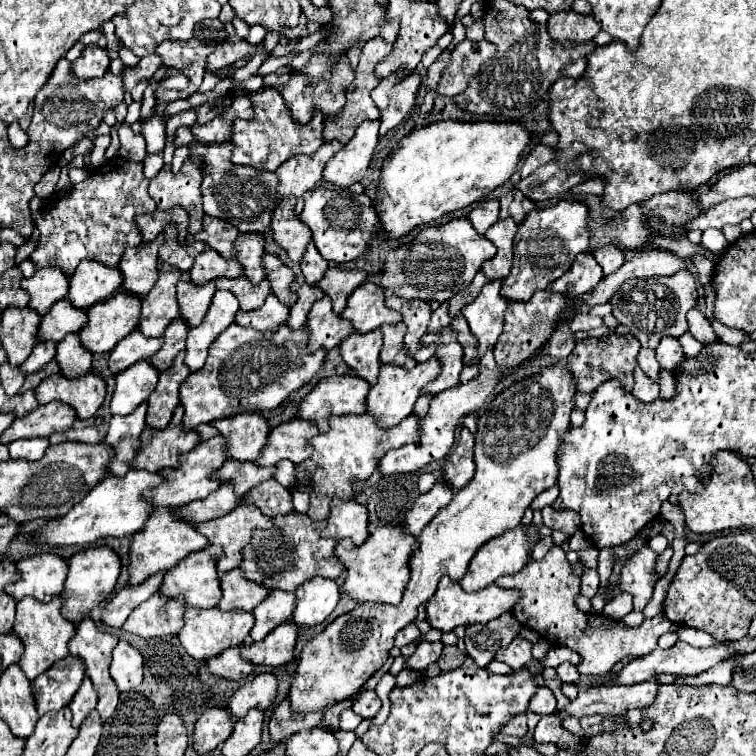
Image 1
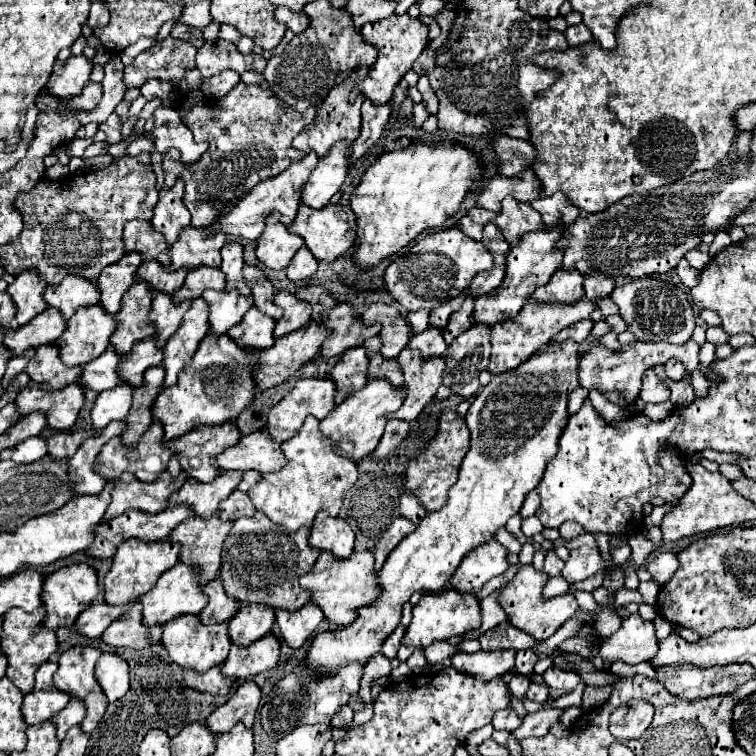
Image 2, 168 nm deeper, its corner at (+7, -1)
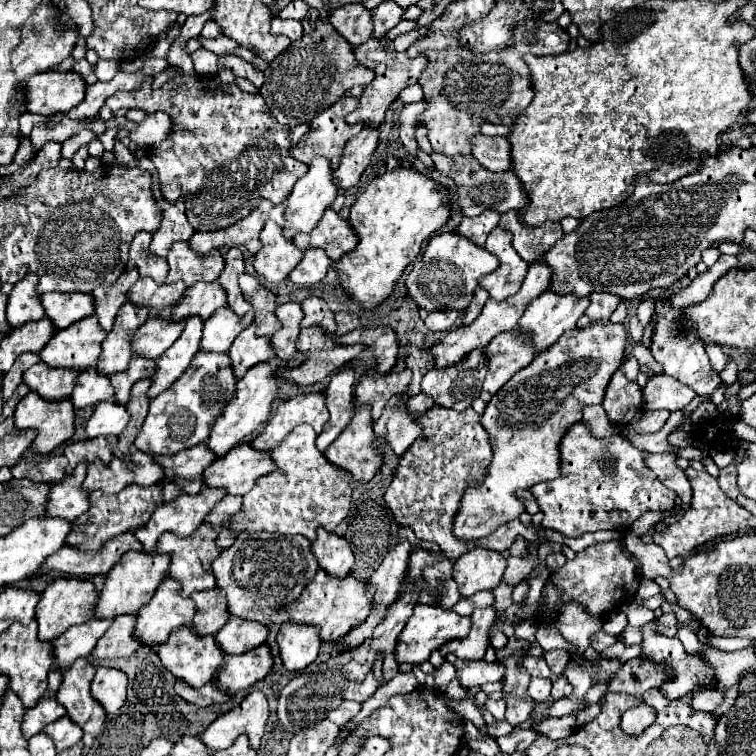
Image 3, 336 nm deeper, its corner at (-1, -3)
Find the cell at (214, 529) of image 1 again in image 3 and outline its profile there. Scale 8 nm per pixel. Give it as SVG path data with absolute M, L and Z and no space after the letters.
M203 523L193 535L189 537L177 537L175 533L163 533L157 541L157 551L159 553L169 553L171 555L171 565L169 565L169 575L179 579L179 583L183 585L181 595L183 597L191 597L197 591L207 591L215 587L215 575L211 571L211 563L215 557L219 557L221 549L217 545L217 533L209 523Z

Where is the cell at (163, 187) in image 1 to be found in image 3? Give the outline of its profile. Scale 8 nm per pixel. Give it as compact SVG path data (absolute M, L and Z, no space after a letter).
M161 201L161 209L163 209L163 219L161 219L159 229L153 233L153 241L151 241L149 249L151 249L151 253L165 257L171 243L191 239L195 229L189 225L183 205Z

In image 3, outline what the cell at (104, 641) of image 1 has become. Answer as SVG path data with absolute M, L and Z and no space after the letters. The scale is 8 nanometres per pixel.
M77 659L65 673L57 691L57 701L67 709L67 715L83 729L83 745L91 749L101 725L105 723L105 711L101 703L91 699L91 679L97 667L87 659Z

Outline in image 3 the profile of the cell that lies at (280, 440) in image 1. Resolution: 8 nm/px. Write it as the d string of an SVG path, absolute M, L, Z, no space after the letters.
M241 443L225 457L215 459L207 471L203 471L203 479L209 487L225 487L231 495L245 495L259 477L269 475L273 469L275 461L271 453L255 451L249 443Z

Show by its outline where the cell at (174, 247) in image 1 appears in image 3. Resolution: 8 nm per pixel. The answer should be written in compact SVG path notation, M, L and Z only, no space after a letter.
M139 277L135 285L129 289L129 301L135 305L145 305L145 307L155 307L155 309L165 309L175 305L183 291L185 283L171 283L171 285L157 285L153 279Z

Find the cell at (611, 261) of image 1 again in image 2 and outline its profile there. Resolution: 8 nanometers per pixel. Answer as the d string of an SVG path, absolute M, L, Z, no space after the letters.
M587 277L583 287L585 287L587 301L599 301L599 299L605 299L611 295L615 281L611 277Z

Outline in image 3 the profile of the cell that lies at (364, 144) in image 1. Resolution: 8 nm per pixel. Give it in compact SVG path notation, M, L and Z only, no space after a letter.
M317 157L317 159L309 165L307 175L303 175L303 177L295 183L293 191L291 191L289 197L287 197L287 211L285 211L287 223L285 223L285 227L283 227L287 239L293 239L293 235L295 235L297 231L311 231L311 229L319 223L323 211L331 207L333 199L335 199L337 193L339 193L339 185L333 181L333 173L335 173L335 171L333 171L329 159Z

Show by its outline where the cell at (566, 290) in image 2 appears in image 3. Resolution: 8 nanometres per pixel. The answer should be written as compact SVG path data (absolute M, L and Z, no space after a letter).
M551 289L543 291L533 299L519 319L521 331L533 331L533 343L537 351L551 347L565 331L575 329L577 319L589 307L587 299L577 299L577 295L559 295Z

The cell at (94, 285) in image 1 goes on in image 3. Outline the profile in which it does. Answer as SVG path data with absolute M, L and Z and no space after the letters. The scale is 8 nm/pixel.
M43 293L41 303L57 329L65 329L71 323L95 313L95 301L91 295L83 293Z

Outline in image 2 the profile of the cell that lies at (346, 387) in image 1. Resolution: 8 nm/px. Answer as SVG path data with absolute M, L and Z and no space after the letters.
M301 379L301 381L297 381L293 391L289 395L285 395L275 407L271 407L265 431L277 443L283 443L283 441L291 439L299 431L299 427L303 425L303 421L309 413L315 415L319 421L325 419L331 413L331 409L335 407L333 395L335 395L335 383L331 379Z

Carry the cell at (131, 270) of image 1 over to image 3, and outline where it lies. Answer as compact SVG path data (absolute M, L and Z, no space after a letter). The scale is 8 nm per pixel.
M127 269L123 271L123 275L111 283L111 285L99 285L93 291L95 297L95 313L99 317L99 323L105 331L111 331L115 315L119 311L119 307L127 301L127 291L131 289L131 285L139 279L139 271L135 269Z

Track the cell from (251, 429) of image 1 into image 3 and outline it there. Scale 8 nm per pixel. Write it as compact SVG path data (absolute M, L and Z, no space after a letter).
M201 443L183 449L175 455L155 455L155 461L163 465L167 479L179 483L187 493L199 493L203 489L203 471L213 463L213 451Z

